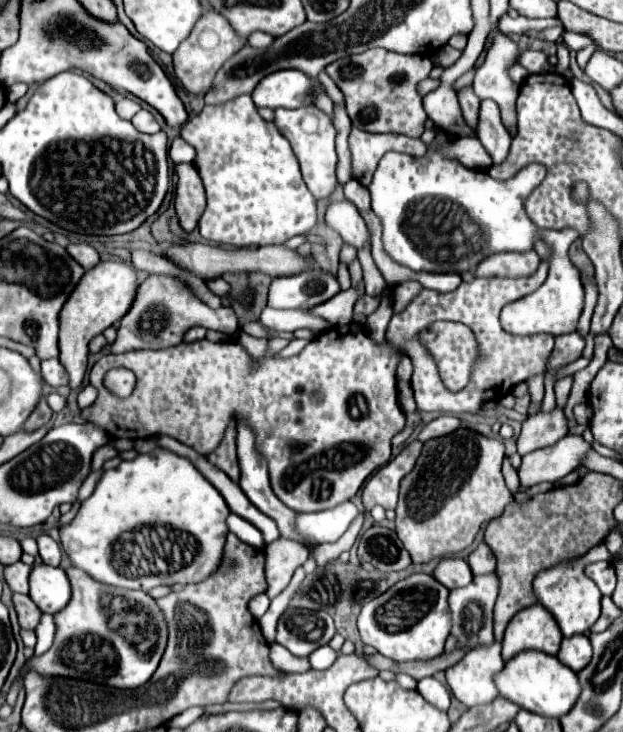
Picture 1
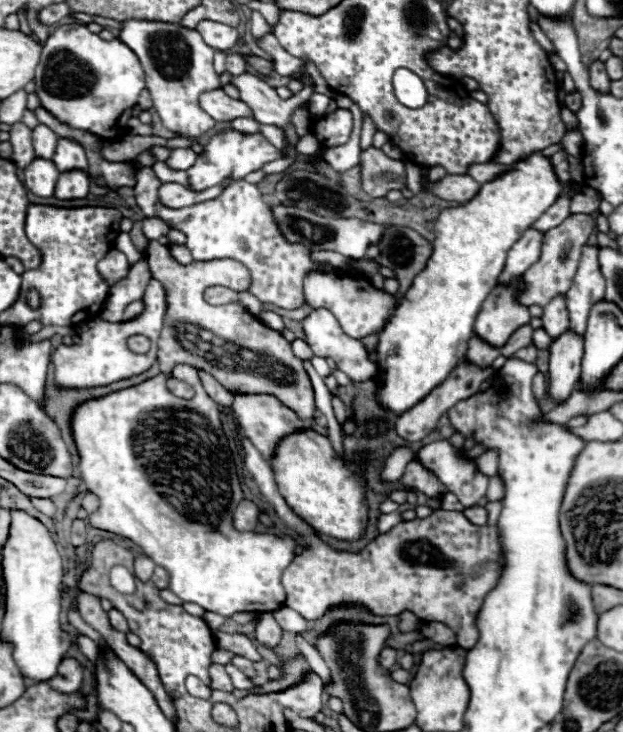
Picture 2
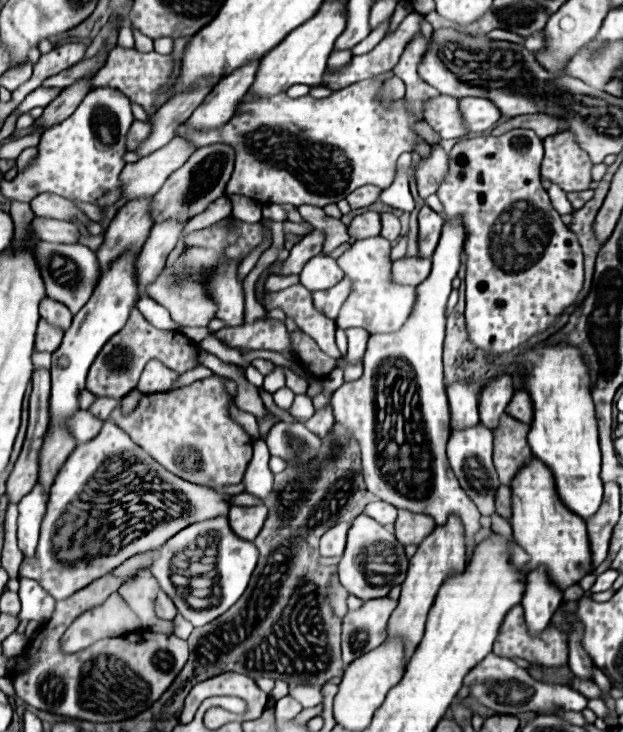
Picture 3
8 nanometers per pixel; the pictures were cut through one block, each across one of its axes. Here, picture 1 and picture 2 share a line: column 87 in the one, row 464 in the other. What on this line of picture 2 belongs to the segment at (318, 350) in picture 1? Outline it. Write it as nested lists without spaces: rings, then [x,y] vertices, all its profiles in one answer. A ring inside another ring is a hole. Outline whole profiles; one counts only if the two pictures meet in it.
[[[410,462],[406,466],[406,472],[402,476],[402,482],[422,494],[426,494],[428,498],[434,498],[434,496],[440,496],[446,492],[446,486],[440,484],[440,480],[430,472],[426,470],[420,462]]]

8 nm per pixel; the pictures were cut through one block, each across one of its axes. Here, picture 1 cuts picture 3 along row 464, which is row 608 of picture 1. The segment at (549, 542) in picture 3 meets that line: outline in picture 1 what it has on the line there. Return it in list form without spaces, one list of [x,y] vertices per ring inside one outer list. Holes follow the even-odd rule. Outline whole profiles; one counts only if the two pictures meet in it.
[[[534,604],[528,606],[526,610],[520,610],[508,624],[506,632],[504,632],[504,640],[502,640],[502,658],[510,660],[512,656],[516,656],[522,650],[540,650],[546,654],[556,654],[562,642],[562,632],[554,620],[554,616],[548,610],[542,610],[542,604]]]

